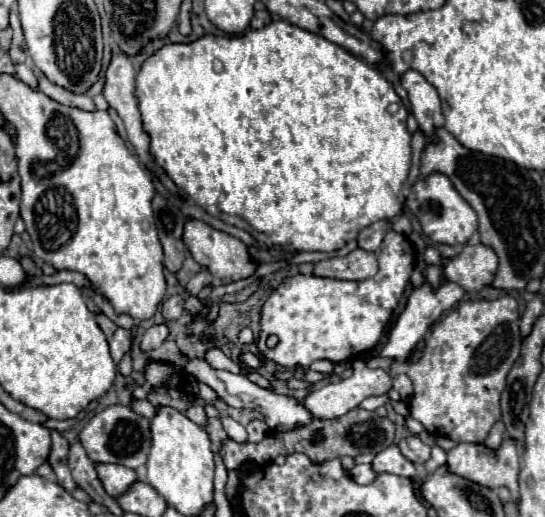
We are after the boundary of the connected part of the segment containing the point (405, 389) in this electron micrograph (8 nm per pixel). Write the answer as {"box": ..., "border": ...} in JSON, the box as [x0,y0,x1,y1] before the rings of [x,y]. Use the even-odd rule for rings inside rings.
{"box":[394,374,412,402],"border":[[[398,374],[398,376],[394,378],[394,390],[400,394],[400,398],[402,398],[404,402],[408,402],[410,396],[412,396],[412,380],[410,380],[406,374]]]}

